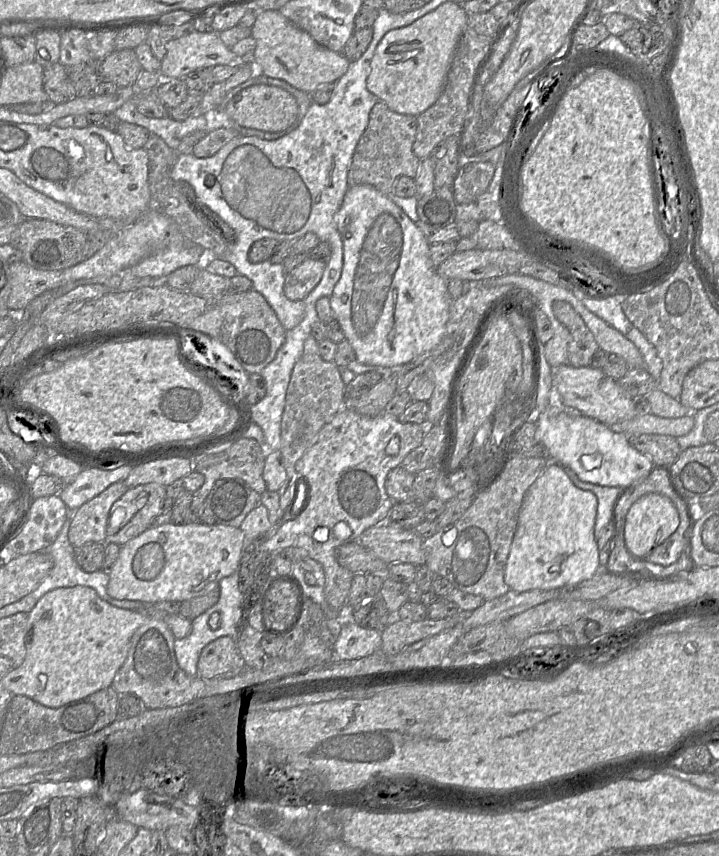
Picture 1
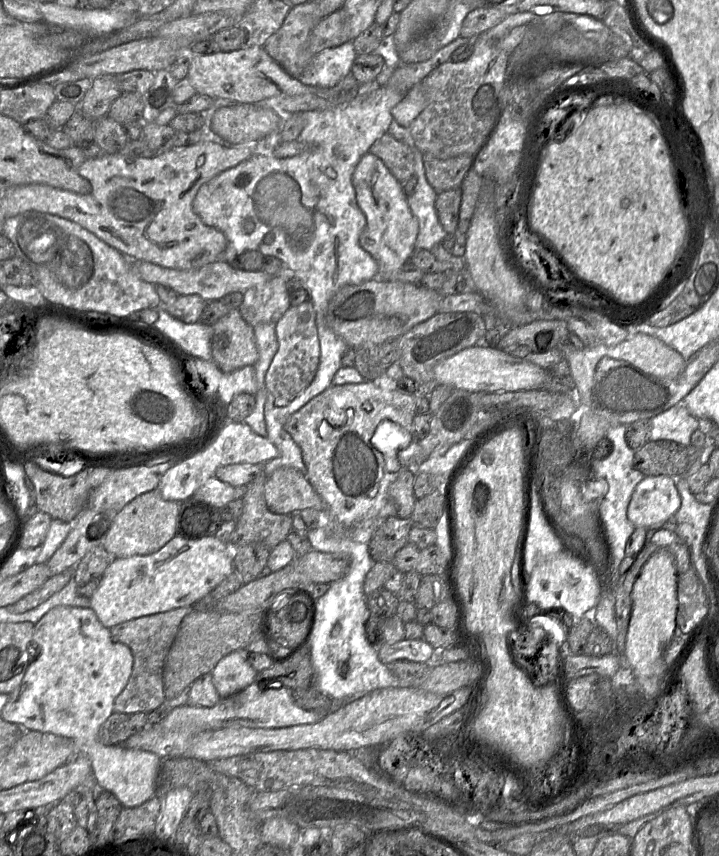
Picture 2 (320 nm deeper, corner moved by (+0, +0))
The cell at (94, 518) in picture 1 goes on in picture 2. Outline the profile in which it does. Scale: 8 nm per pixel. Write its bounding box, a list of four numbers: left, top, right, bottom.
[102,490,180,558]

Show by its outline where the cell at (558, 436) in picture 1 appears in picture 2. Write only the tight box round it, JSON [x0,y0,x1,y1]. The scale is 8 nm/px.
[627,476,681,530]

